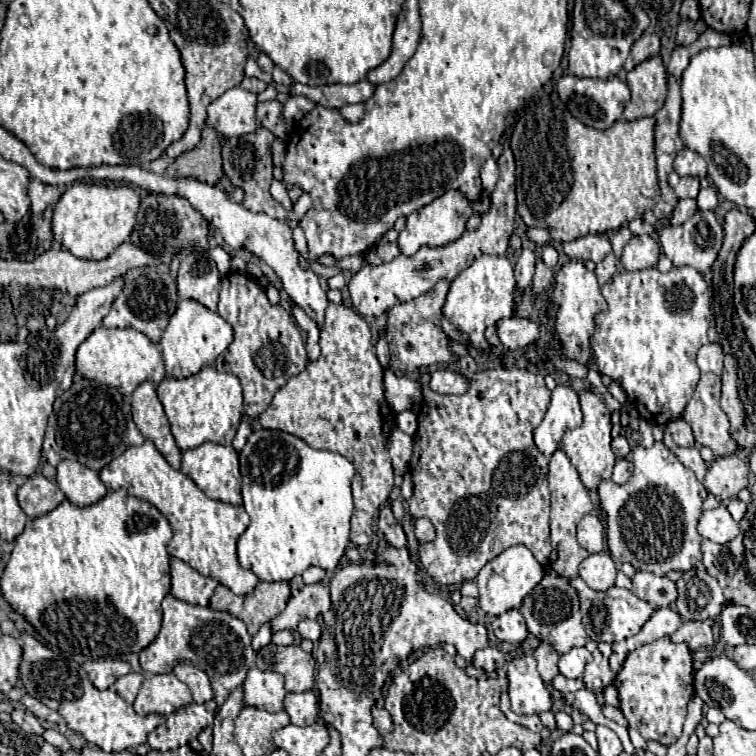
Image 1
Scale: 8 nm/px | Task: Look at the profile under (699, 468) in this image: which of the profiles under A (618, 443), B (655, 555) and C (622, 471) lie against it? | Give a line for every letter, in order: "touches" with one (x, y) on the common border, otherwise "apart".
A: apart
B: touches (682, 462)
C: apart

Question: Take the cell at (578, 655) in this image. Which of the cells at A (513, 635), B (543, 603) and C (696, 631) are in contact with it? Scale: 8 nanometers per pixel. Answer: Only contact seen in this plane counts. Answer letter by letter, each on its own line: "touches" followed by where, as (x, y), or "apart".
A: apart
B: touches (572, 648)
C: apart

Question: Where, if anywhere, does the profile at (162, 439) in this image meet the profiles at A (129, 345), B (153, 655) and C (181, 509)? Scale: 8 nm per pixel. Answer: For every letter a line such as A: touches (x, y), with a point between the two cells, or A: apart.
A: touches (143, 382)
B: apart
C: touches (162, 454)

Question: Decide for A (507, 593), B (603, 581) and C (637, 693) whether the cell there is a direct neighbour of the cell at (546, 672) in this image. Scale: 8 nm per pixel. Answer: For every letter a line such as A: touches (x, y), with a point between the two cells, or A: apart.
A: apart
B: apart
C: apart

